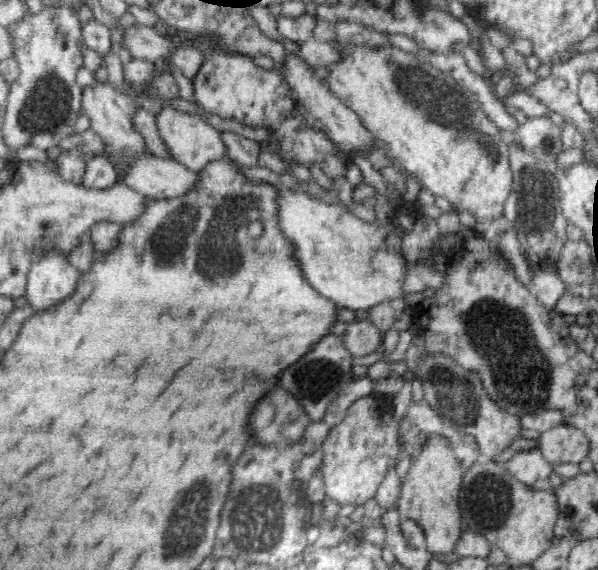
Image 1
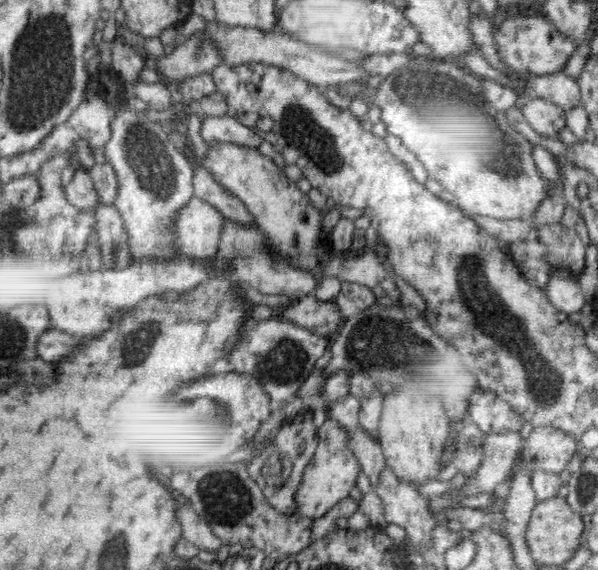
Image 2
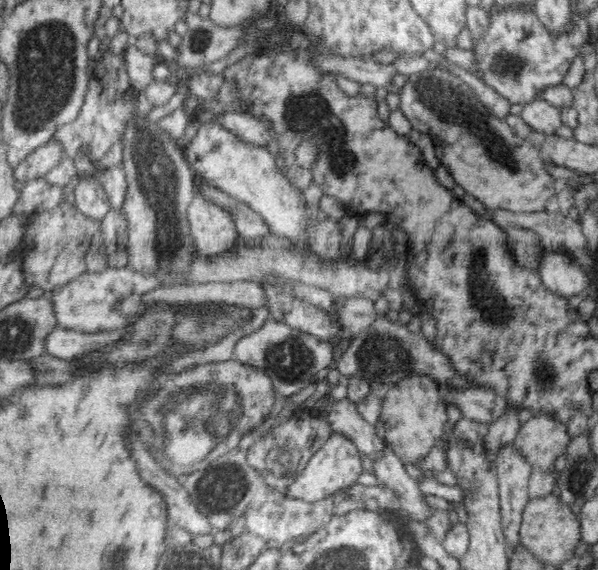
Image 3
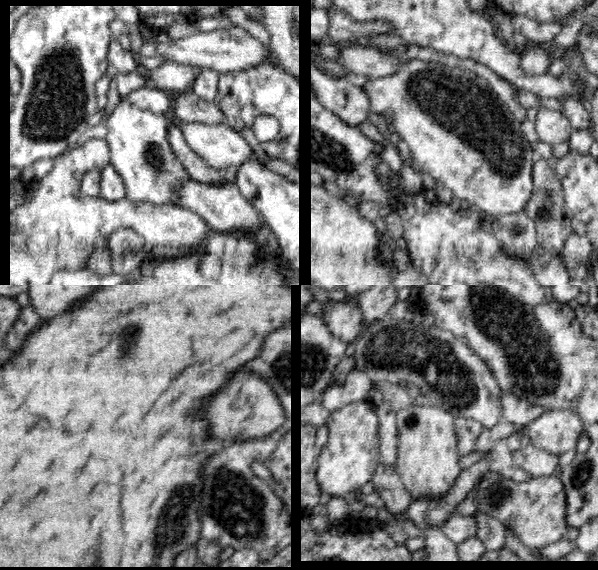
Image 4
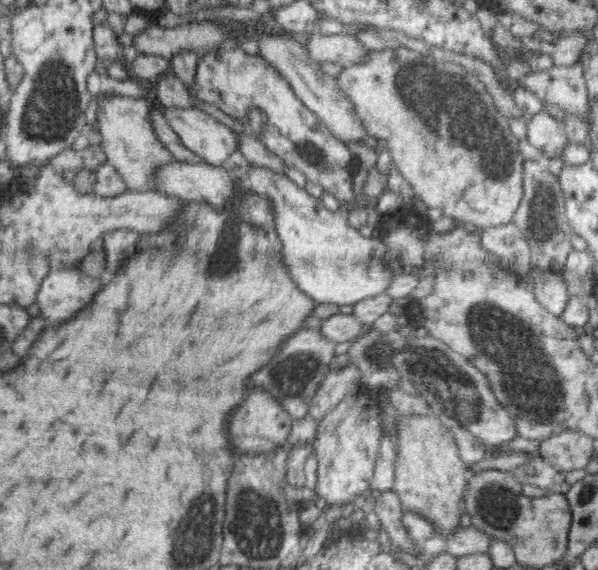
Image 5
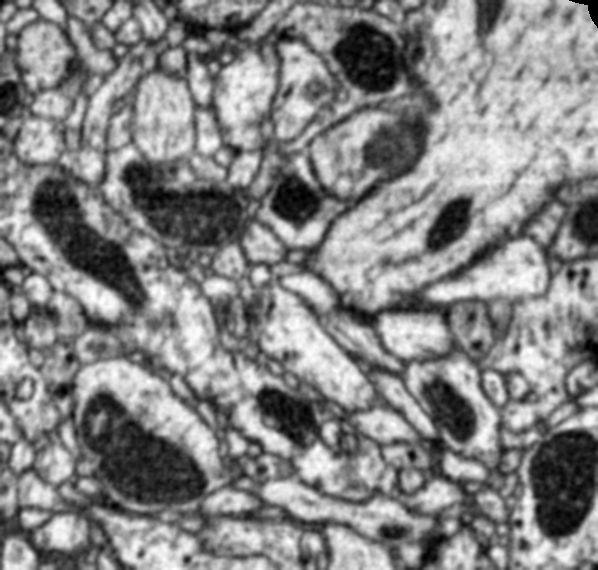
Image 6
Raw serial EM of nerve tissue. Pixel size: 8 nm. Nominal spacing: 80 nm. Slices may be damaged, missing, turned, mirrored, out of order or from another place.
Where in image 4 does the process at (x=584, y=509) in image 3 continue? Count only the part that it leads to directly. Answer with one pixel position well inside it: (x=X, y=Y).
(x=595, y=534)

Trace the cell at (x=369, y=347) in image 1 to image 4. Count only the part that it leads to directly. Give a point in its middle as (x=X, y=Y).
(x=346, y=321)

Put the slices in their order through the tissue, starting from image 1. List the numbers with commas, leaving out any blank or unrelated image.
1, 5, 4, 6, 2, 3

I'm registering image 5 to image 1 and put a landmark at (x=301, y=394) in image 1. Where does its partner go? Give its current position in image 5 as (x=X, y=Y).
(x=287, y=394)

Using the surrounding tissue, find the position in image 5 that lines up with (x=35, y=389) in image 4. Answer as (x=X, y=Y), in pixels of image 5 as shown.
(x=53, y=393)

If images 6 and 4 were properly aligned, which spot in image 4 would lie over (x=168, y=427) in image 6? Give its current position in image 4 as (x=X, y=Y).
(x=449, y=147)

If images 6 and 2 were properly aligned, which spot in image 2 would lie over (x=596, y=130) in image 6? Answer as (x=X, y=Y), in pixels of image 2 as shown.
(x=1, y=430)

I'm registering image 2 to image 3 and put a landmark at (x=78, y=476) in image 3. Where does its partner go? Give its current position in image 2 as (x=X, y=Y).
(x=74, y=473)

